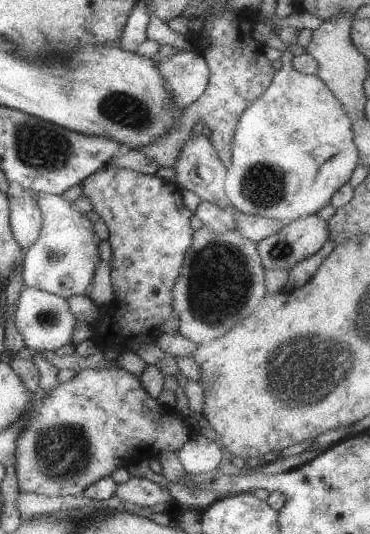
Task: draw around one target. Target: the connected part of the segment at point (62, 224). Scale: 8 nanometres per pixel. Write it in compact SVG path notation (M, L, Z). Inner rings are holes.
M36 193L36 204L41 211L42 226L38 239L23 254L23 285L38 288L64 300L72 296L87 296L101 259L98 251L101 240L93 231L93 223L86 214L72 208L72 203L64 200L61 195Z

